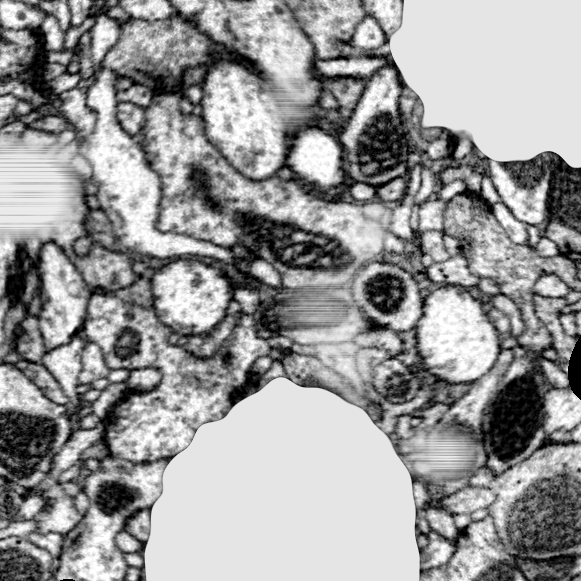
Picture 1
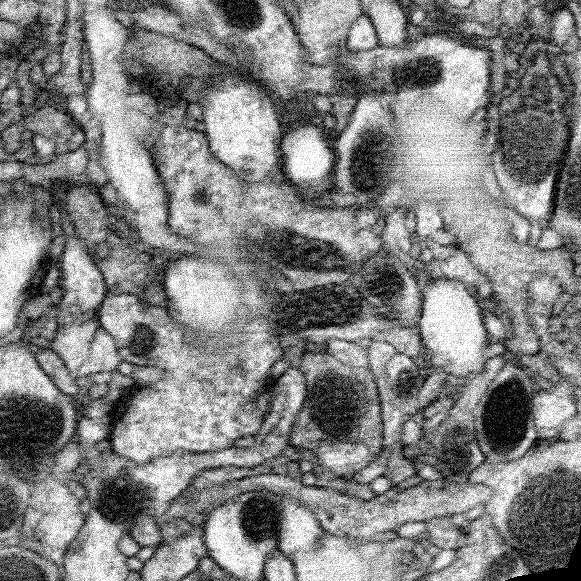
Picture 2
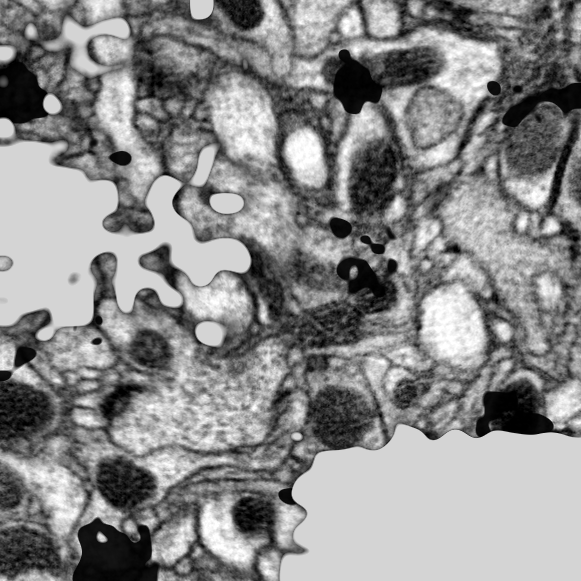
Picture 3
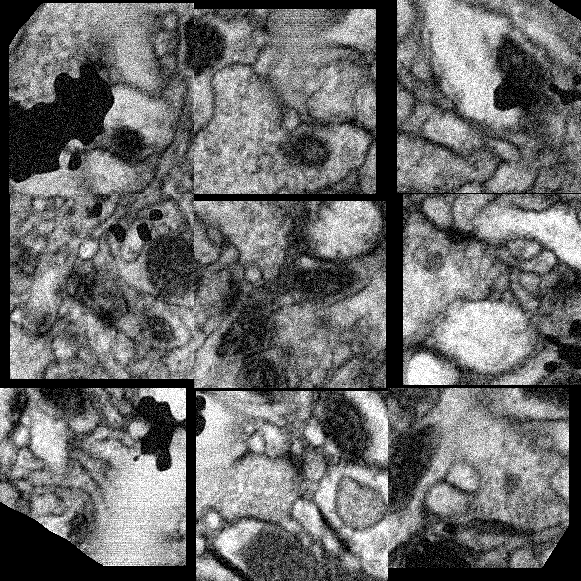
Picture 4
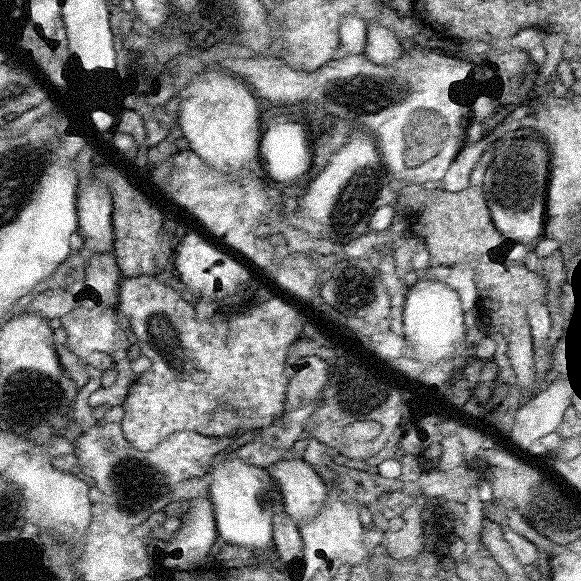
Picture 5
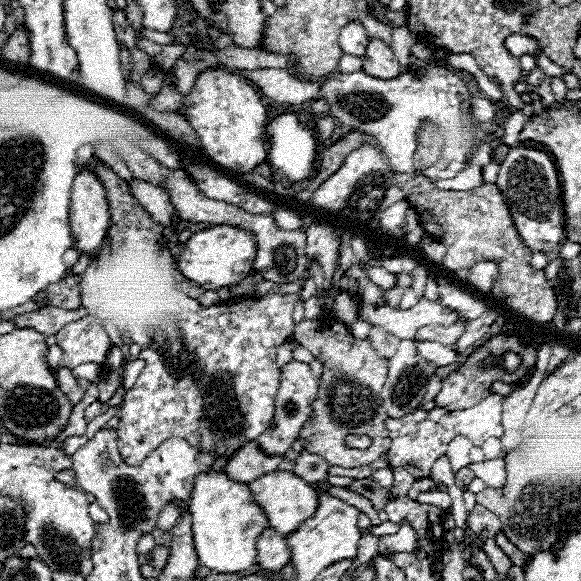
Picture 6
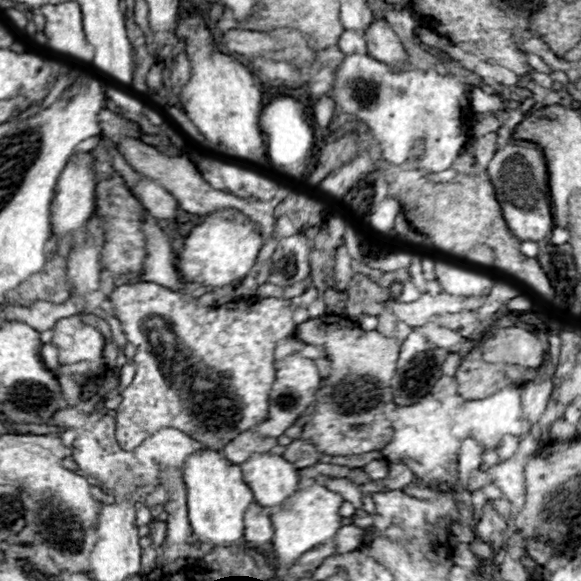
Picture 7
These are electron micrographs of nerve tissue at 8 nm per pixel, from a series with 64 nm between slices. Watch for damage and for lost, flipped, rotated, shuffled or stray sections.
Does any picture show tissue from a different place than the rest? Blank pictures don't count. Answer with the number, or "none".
none

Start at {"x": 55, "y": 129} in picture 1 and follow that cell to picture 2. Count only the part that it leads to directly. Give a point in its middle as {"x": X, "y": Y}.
{"x": 58, "y": 126}

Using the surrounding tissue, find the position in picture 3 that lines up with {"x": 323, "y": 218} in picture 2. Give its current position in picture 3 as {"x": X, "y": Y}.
{"x": 326, "y": 236}

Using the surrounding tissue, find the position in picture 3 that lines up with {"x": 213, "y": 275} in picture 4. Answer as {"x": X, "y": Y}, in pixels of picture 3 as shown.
{"x": 314, "y": 384}

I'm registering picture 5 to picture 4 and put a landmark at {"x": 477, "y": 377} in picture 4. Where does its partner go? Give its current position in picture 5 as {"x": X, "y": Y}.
{"x": 264, "y": 111}

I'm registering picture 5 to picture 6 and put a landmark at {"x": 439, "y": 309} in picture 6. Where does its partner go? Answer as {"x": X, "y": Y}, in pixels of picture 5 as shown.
{"x": 408, "y": 345}

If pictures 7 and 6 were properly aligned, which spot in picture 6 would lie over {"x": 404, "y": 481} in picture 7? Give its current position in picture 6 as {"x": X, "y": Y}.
{"x": 407, "y": 486}

